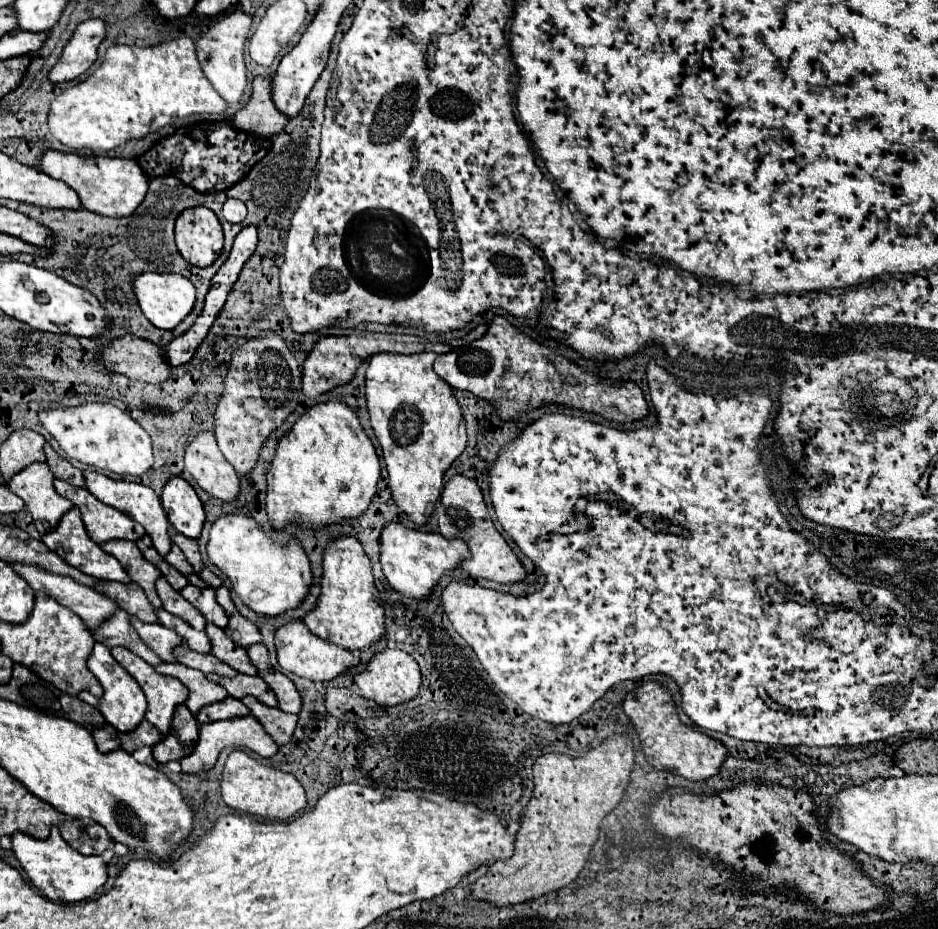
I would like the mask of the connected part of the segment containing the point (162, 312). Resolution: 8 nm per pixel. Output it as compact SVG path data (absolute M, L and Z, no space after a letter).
M140 273L132 279L132 287L142 313L158 329L174 329L194 307L196 289L190 279L178 273Z

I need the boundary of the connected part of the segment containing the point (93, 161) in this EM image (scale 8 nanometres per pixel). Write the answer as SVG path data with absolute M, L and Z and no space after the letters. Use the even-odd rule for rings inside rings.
M46 149L38 157L38 169L48 177L64 181L70 185L78 197L80 205L88 211L106 217L124 217L132 215L132 211L142 203L148 191L148 179L136 159L116 159L116 157L82 157L76 153L62 153L54 149Z

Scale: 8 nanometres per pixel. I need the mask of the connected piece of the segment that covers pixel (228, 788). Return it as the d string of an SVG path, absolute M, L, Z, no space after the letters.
M234 749L228 755L224 771L222 771L220 787L222 787L222 799L228 807L240 813L264 817L270 821L286 821L306 807L304 787L296 781L292 773L284 773L268 765L262 765L240 749Z

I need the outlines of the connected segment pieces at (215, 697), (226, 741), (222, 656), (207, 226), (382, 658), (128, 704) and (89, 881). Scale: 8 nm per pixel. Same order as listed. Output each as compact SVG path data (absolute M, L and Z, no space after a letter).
M160 663L156 667L156 671L162 673L162 675L172 675L172 677L180 679L188 687L190 695L186 699L186 707L192 711L192 715L196 715L202 707L206 707L210 703L216 703L216 701L222 701L222 699L228 697L224 687L220 687L214 681L208 681L204 673L200 673L196 669L190 669L186 665Z
M252 715L240 717L240 719L230 719L230 721L216 721L216 723L208 723L208 725L200 727L200 739L198 739L194 751L188 757L180 759L182 773L202 775L202 773L210 771L224 747L244 747L244 749L250 749L262 757L272 757L278 749L278 745L272 741L272 737L264 731L264 727Z
M208 623L208 625L206 625L206 633L208 633L210 641L212 641L212 653L214 653L220 661L228 663L228 665L234 667L238 673L258 675L258 669L250 663L250 659L248 659L248 655L246 655L246 649L240 647L240 645L236 645L236 643L232 643L232 639L226 635L224 629Z
M206 207L184 209L176 219L174 237L180 255L196 267L212 265L224 245L222 225Z
M386 647L370 659L370 663L366 665L366 671L360 671L354 675L354 683L358 685L362 697L372 699L380 705L396 705L396 703L404 703L418 695L420 669L418 669L418 663L414 661L414 657L408 655L406 651Z
M102 643L94 645L94 651L92 651L92 655L88 659L88 669L96 675L96 679L104 687L104 695L96 699L88 691L82 691L82 693L78 693L78 697L82 701L90 703L92 707L96 707L104 715L104 719L112 727L116 727L118 731L134 729L144 719L144 711L146 711L146 697L144 697L144 691L138 687L138 683L128 675L128 671L124 671L124 667L120 667L120 663L116 663L116 659L112 659L110 649L104 647Z
M54 827L54 833L48 839L36 839L26 833L12 833L12 851L20 861L22 869L26 871L28 879L48 897L54 901L82 901L92 897L104 883L106 883L106 863L98 855L82 855L72 849L60 835L60 829Z

